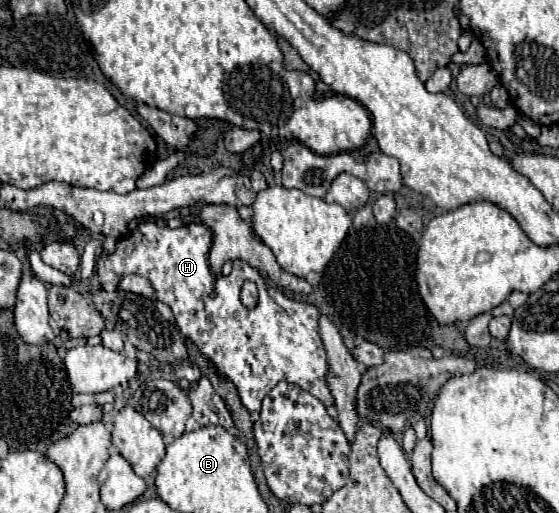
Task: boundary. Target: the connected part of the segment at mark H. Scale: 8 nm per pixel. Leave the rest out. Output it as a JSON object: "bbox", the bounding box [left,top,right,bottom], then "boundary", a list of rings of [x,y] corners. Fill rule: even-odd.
{"bbox":[97,222,333,412],"boundary":[[[143,222],[129,236],[123,236],[111,254],[99,256],[97,276],[107,292],[119,290],[121,278],[127,274],[147,278],[155,290],[155,298],[173,310],[173,316],[183,336],[187,336],[199,348],[201,356],[215,368],[215,372],[221,378],[235,384],[237,394],[249,412],[259,412],[261,400],[281,380],[301,386],[303,390],[319,398],[325,406],[331,406],[333,396],[325,382],[327,356],[319,336],[317,308],[288,298],[283,291],[270,287],[255,268],[251,268],[241,260],[233,261],[233,270],[229,276],[215,276],[209,268],[209,248],[211,248],[211,230],[205,224],[187,224],[183,228],[173,230],[167,226],[157,226],[155,222]],[[245,280],[257,284],[258,303],[253,310],[247,310],[239,300],[239,292]]]}

